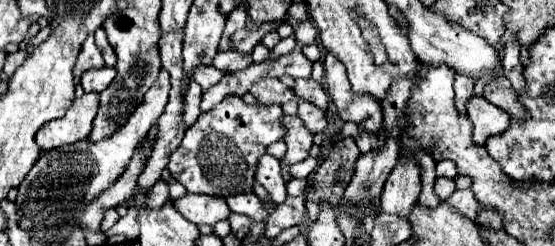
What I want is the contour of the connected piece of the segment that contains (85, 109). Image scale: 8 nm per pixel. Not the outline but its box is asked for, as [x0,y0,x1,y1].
[35,93,99,151]

